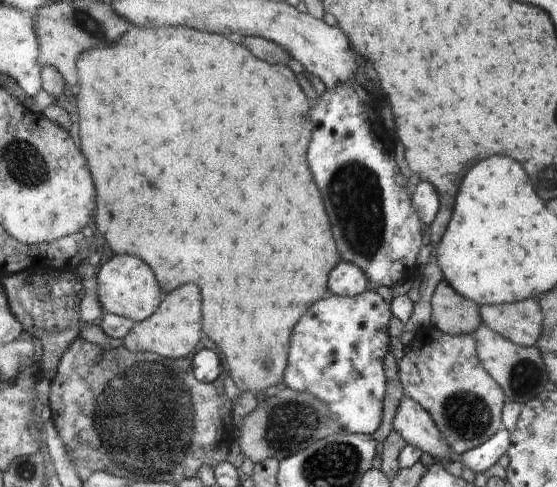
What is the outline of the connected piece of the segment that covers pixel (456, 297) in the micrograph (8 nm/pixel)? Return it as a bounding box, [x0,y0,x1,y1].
[431,280,481,336]

